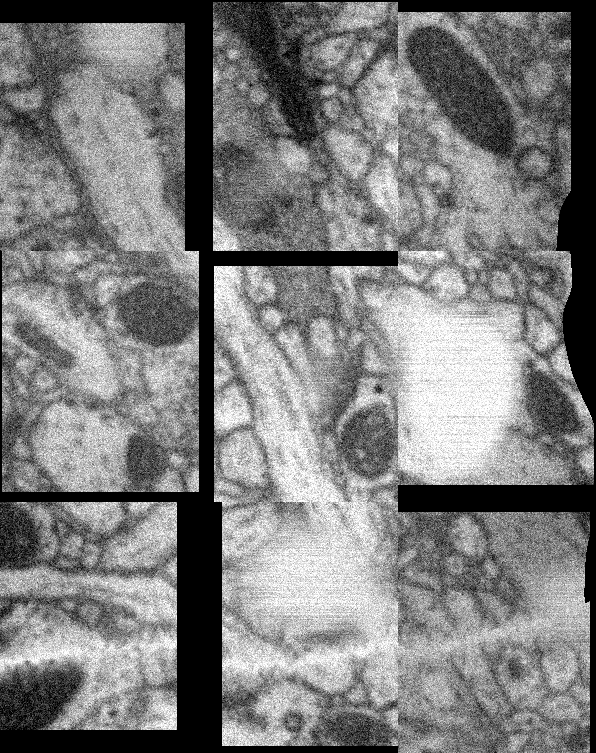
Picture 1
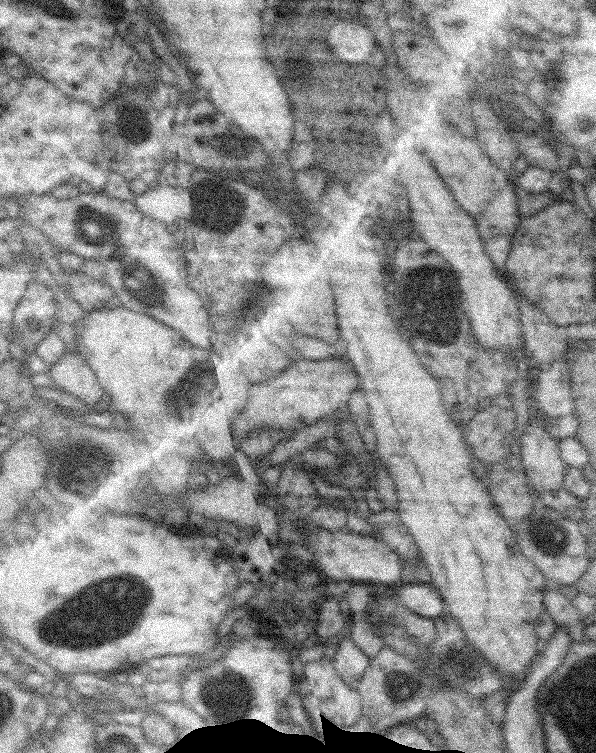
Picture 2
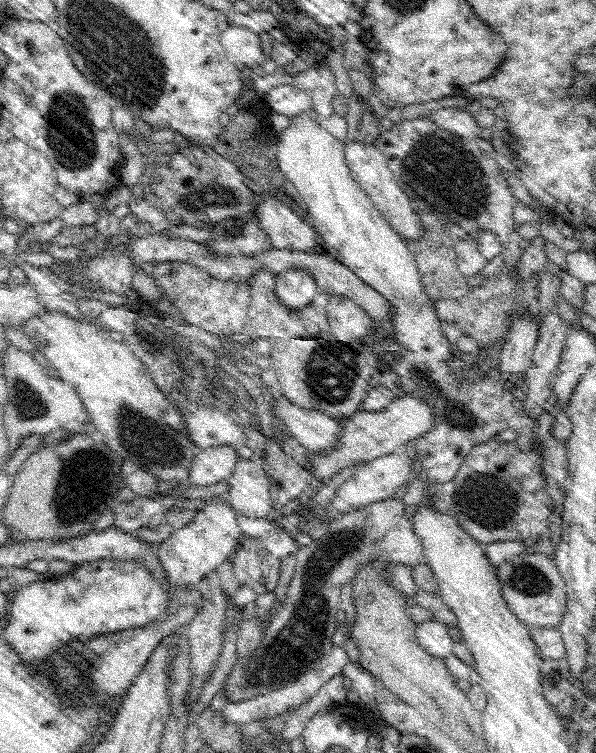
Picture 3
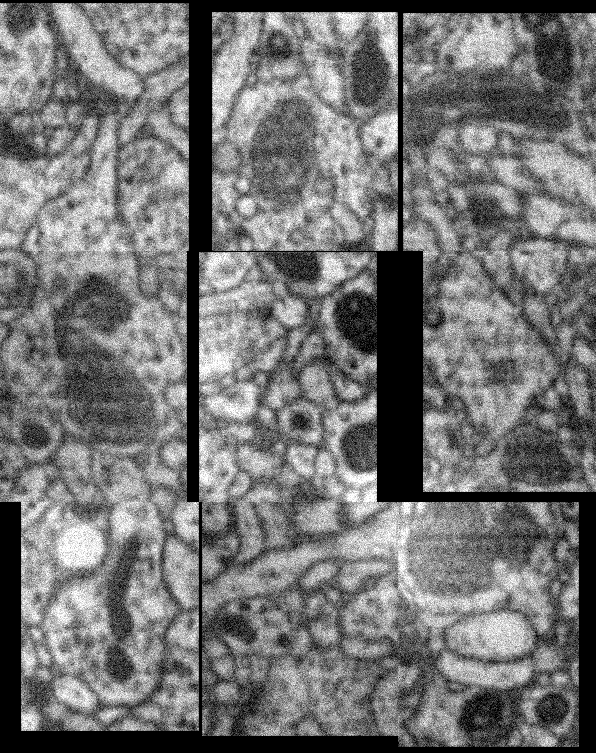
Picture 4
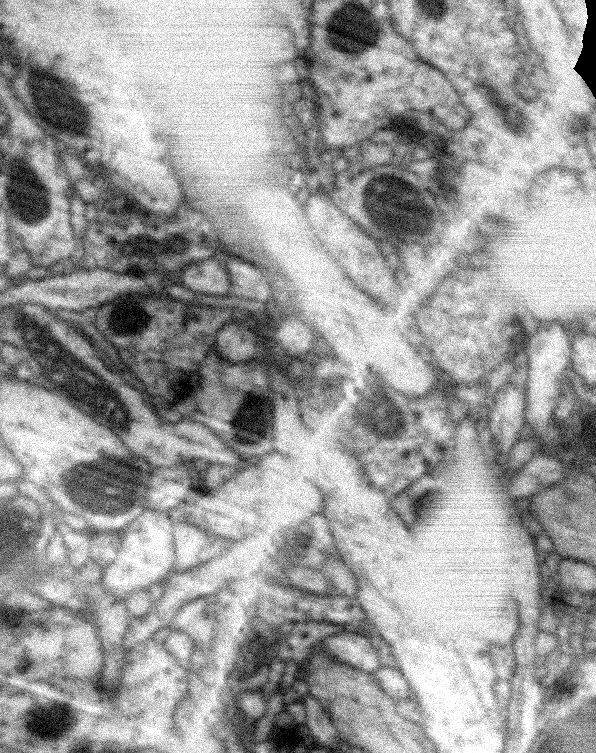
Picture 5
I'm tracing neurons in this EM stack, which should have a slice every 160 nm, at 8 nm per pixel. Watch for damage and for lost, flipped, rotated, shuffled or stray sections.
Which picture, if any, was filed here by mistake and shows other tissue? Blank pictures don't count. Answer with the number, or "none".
4

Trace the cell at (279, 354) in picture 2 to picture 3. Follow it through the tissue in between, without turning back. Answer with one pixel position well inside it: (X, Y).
(212, 466)

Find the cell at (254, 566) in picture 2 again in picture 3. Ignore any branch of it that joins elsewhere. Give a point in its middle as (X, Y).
(251, 563)

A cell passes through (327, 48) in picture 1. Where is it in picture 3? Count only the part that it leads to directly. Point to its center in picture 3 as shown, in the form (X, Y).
(329, 10)

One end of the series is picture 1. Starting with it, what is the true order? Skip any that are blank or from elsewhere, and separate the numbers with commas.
1, 2, 5, 3

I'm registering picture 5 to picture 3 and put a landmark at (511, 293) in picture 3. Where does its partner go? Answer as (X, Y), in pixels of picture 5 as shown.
(471, 309)

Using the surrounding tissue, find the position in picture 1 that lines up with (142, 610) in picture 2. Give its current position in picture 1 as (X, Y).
(69, 698)

